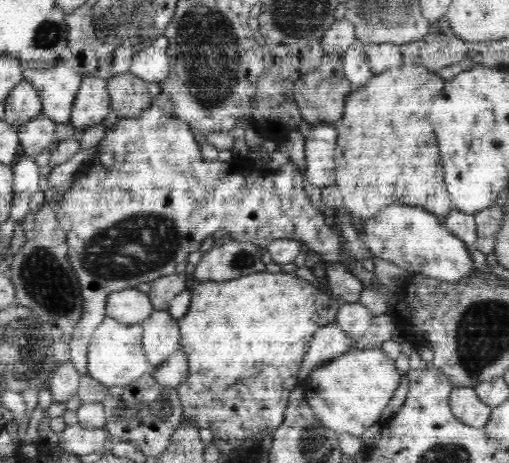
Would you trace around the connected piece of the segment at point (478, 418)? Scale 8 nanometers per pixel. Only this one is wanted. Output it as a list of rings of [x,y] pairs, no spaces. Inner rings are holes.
[[[454,386],[451,390],[450,409],[458,420],[477,428],[483,428],[492,415],[492,408],[479,399],[472,387]]]

